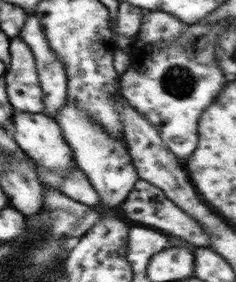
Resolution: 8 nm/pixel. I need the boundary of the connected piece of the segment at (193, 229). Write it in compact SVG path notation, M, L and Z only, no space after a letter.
M139 179L137 185L134 186L133 193L129 193L129 197L126 197L126 199L127 203L124 200L122 208L126 216L133 221L133 224L163 229L169 235L179 235L181 239L185 239L185 241L189 241L193 245L199 245L199 247L209 245L209 235L199 225L199 221L195 221L191 215L187 215L183 209L179 209L173 201L169 201L159 187Z

